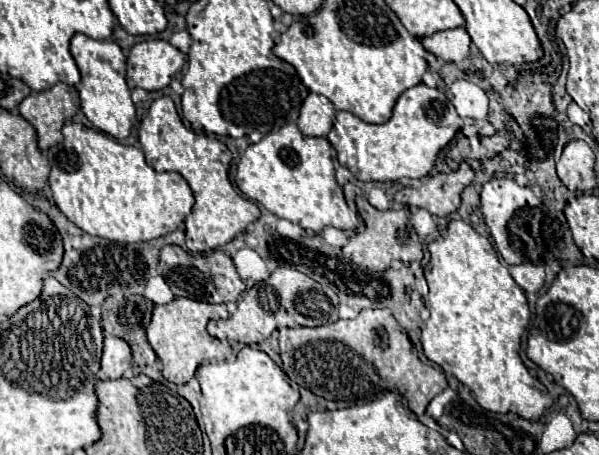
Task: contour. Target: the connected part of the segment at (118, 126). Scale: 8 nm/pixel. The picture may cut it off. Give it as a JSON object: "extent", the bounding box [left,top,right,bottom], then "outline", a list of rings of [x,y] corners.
{"extent":[71,34,136,140],"outline":[[[75,34],[71,38],[71,54],[81,72],[79,96],[83,114],[97,126],[101,132],[123,140],[129,136],[133,122],[136,120],[136,109],[131,100],[131,90],[126,83],[126,57],[113,40],[93,40],[85,34]]]}

